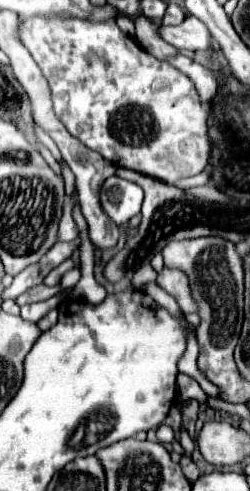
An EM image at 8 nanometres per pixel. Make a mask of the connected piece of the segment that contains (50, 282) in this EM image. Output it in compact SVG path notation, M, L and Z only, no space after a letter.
M68 258L66 262L62 262L60 266L56 266L56 268L54 268L46 278L44 278L44 284L46 284L46 286L56 286L56 284L60 282L62 274L64 274L66 270L70 270L70 268L74 268L74 262Z

